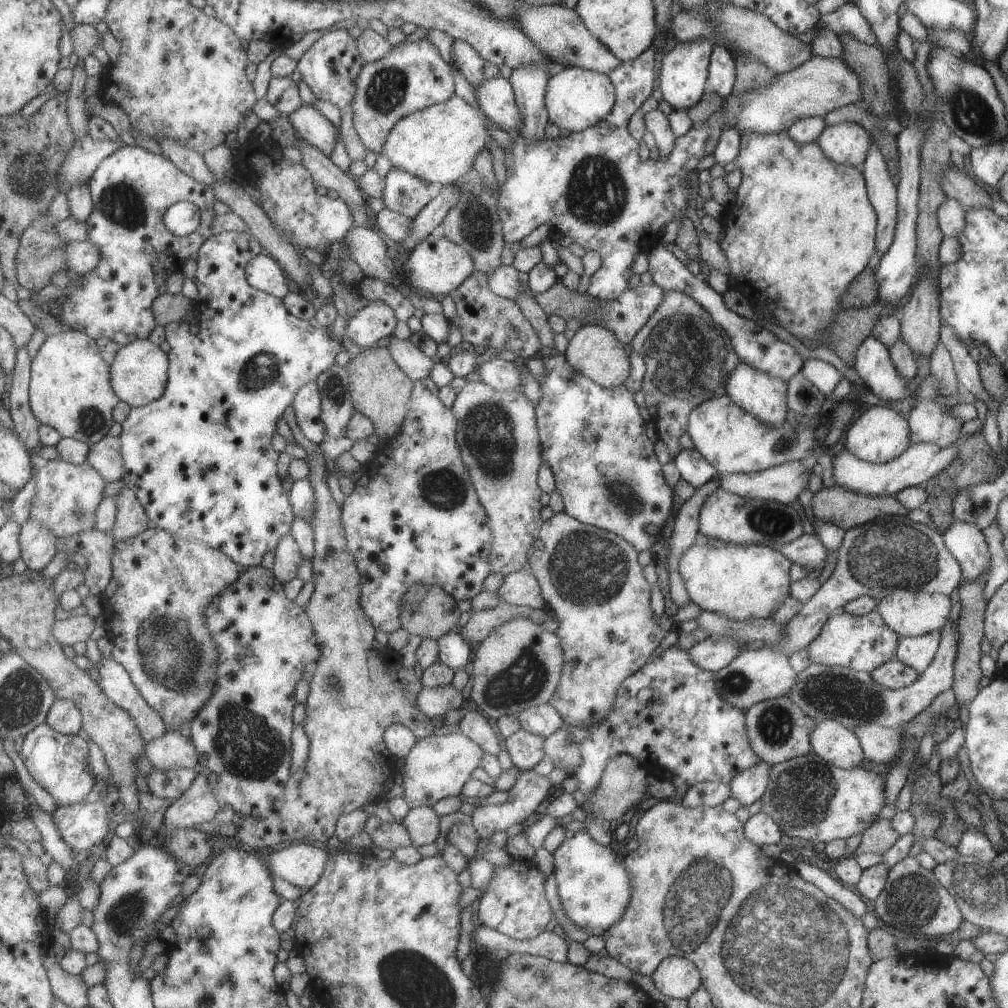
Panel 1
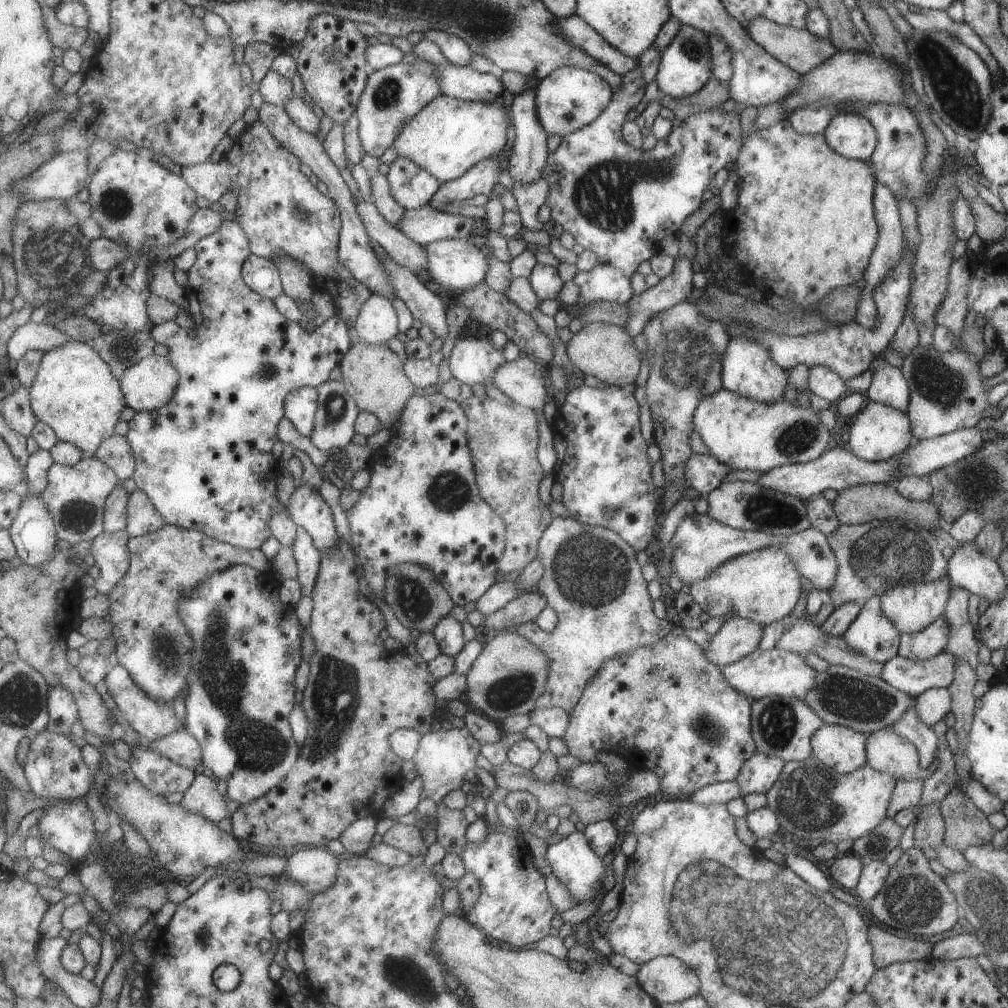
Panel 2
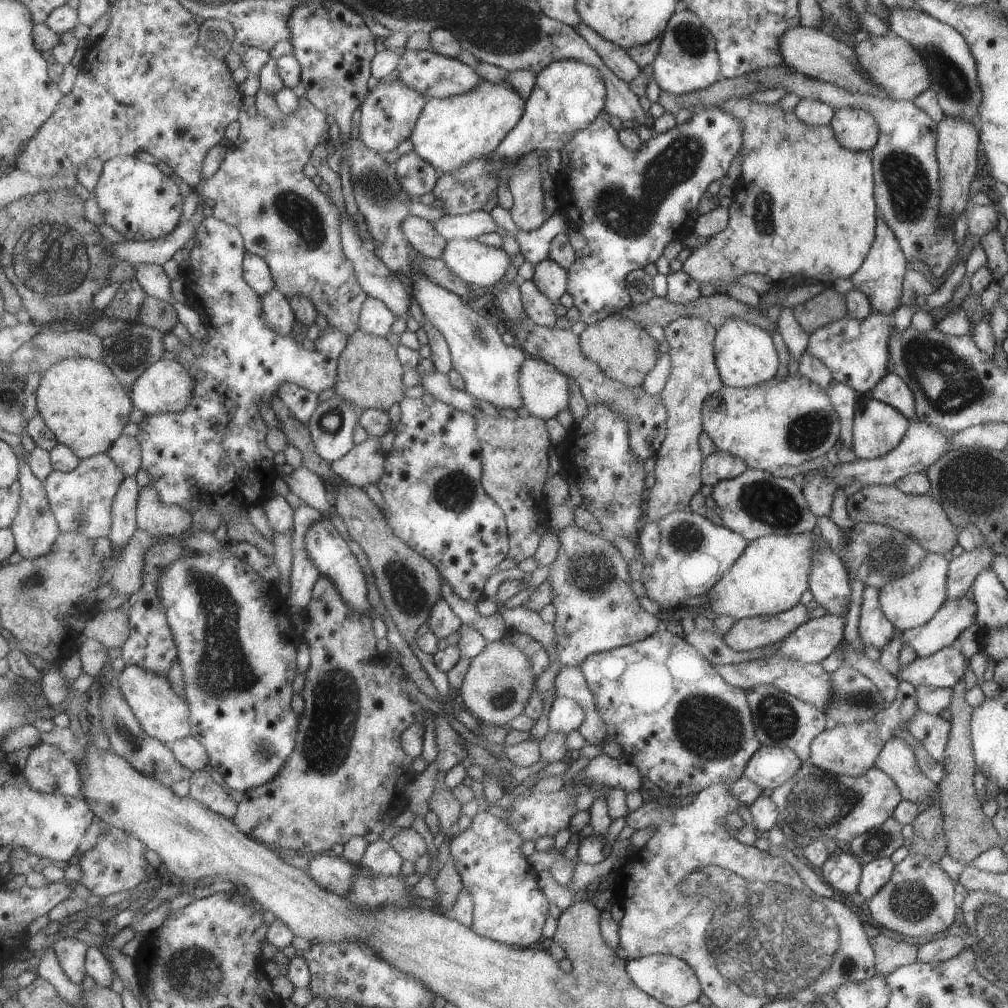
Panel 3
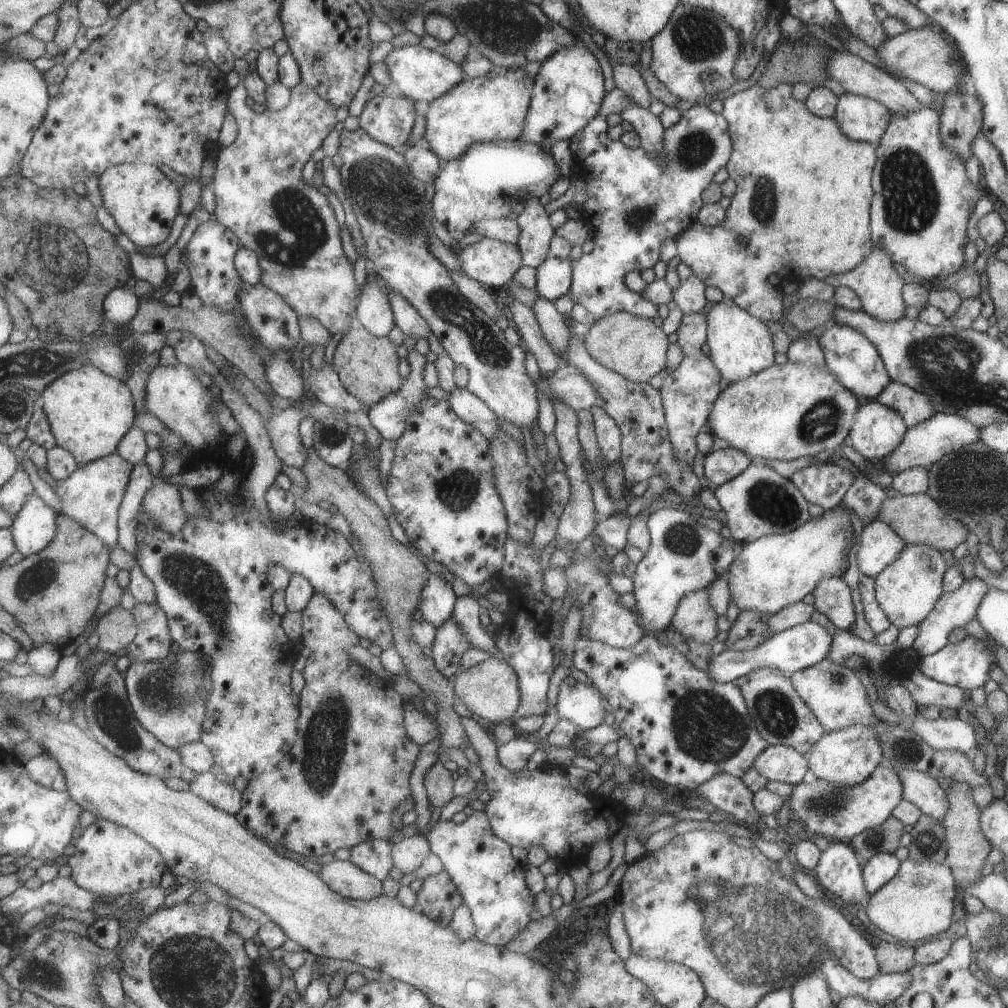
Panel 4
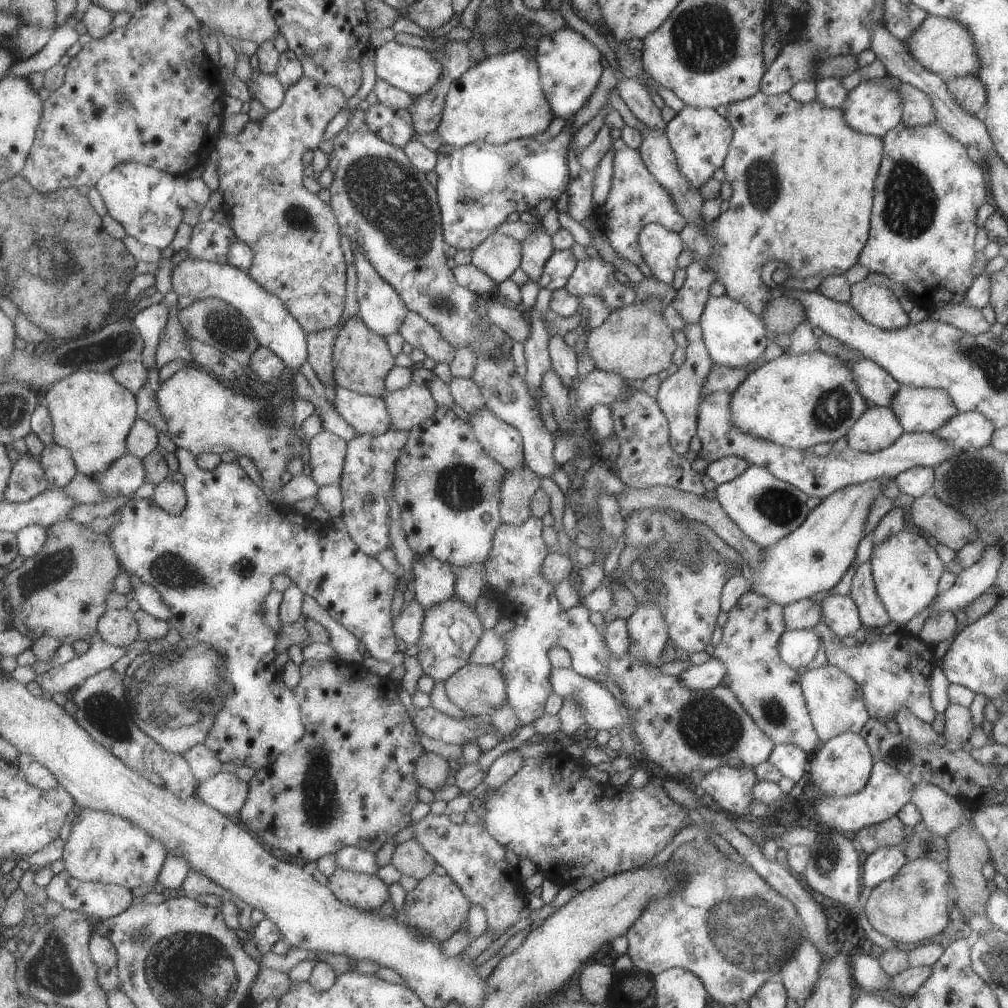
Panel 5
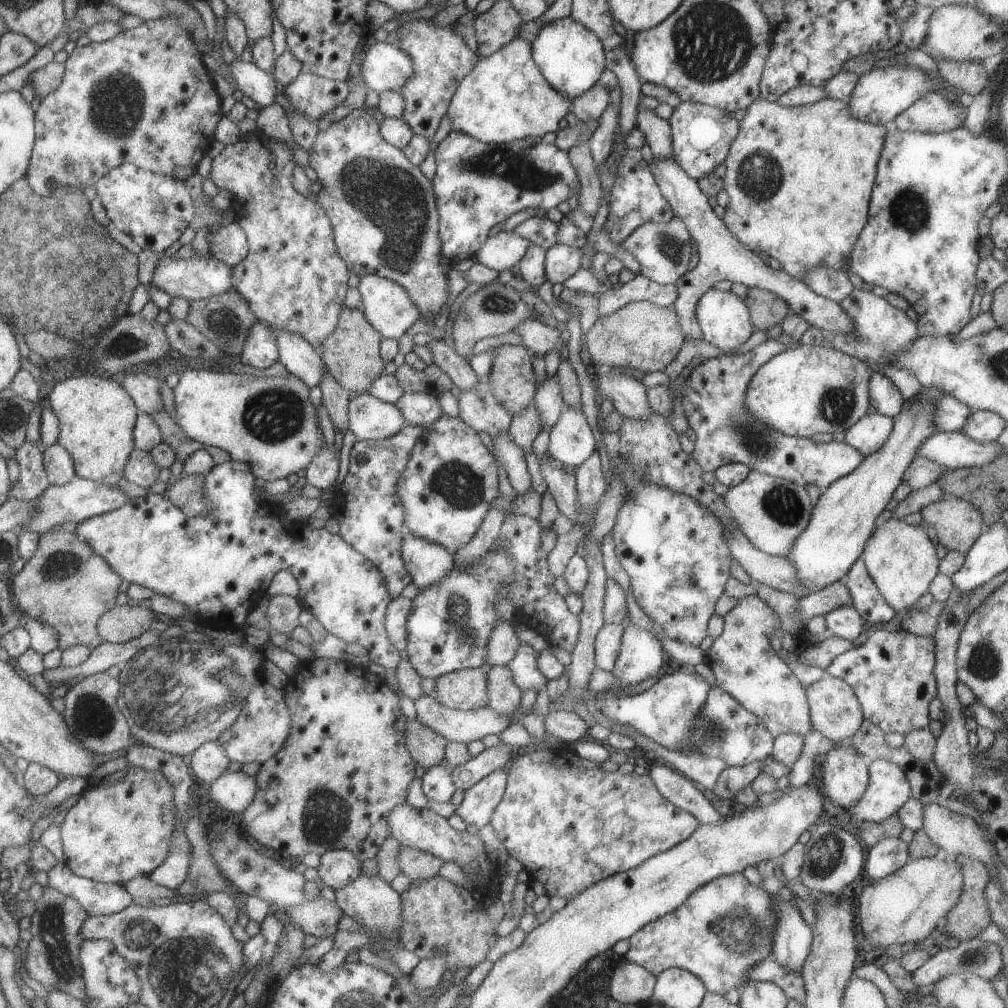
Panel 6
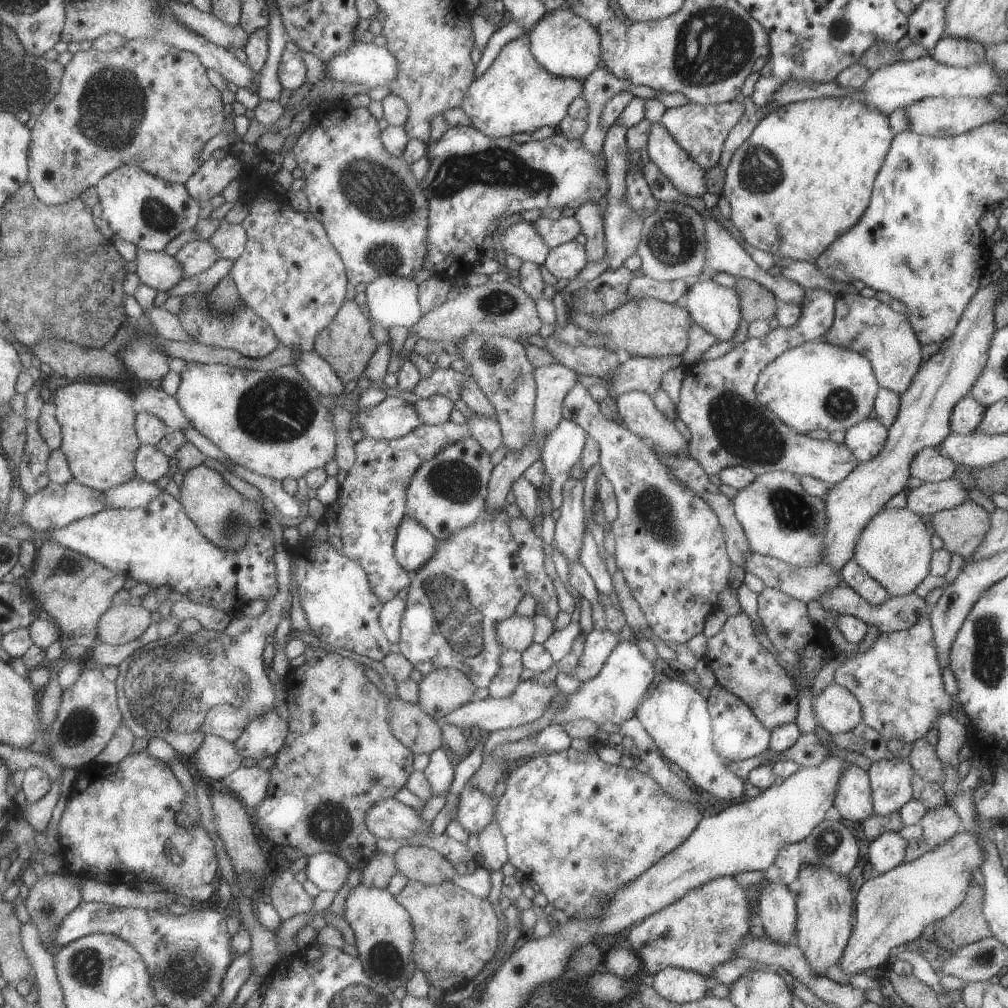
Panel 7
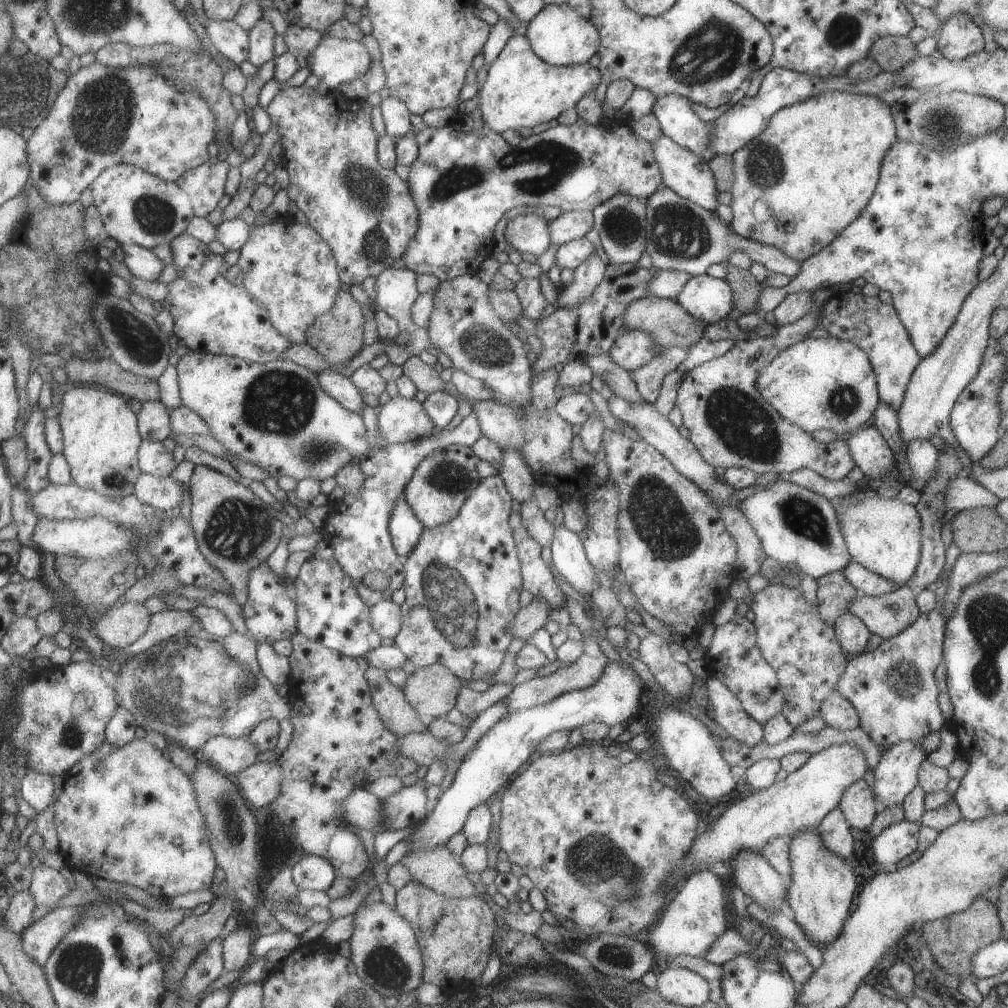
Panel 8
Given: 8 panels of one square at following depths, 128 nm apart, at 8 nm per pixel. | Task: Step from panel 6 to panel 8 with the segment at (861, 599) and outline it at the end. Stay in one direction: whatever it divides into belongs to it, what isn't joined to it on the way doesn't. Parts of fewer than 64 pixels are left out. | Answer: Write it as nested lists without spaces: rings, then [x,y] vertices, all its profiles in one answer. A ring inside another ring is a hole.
[[[851,560],[842,571],[846,579],[860,594],[879,596],[882,594],[889,594],[899,587],[897,583],[867,570],[864,566],[857,564],[853,560]]]

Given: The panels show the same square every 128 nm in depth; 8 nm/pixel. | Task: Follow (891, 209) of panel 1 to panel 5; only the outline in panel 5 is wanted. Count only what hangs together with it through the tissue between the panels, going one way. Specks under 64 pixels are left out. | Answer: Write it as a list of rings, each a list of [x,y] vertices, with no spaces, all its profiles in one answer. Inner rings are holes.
[[[864,280],[850,284],[849,306],[861,318],[881,330],[892,331],[909,325],[909,318],[887,288],[865,284]]]

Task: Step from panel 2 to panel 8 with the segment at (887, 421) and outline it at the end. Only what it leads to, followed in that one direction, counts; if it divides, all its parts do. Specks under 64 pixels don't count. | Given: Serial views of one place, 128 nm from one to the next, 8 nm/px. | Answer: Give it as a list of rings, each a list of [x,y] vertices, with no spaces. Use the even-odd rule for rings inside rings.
[[[875,427],[857,429],[845,442],[855,466],[867,476],[879,476],[895,462],[895,455]]]

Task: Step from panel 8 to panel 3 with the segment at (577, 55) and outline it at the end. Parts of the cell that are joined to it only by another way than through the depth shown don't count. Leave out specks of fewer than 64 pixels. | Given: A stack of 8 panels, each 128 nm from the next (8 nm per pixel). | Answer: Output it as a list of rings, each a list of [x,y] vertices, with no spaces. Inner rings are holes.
[[[577,59],[553,62],[538,74],[533,94],[527,99],[524,117],[493,155],[502,161],[510,161],[533,151],[561,152],[576,132],[591,125],[603,112],[606,96],[607,84],[593,65]]]

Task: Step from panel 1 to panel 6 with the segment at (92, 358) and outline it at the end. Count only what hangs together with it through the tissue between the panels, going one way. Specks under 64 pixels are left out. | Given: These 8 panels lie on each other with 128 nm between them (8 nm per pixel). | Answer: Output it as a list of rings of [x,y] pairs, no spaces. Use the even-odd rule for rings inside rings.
[[[87,374],[80,377],[63,379],[55,384],[49,395],[51,408],[61,421],[59,444],[63,445],[74,458],[77,474],[103,484],[115,485],[126,478],[126,469],[132,452],[136,449],[134,430],[138,419],[137,403],[130,392],[119,382],[101,376]]]

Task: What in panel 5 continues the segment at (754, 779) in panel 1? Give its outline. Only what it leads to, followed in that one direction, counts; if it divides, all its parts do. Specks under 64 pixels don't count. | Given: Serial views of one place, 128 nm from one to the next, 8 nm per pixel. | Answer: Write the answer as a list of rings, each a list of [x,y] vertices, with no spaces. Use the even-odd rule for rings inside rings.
[[[789,743],[774,745],[767,761],[777,768],[782,776],[790,778],[794,783],[801,778],[808,762],[806,752]]]

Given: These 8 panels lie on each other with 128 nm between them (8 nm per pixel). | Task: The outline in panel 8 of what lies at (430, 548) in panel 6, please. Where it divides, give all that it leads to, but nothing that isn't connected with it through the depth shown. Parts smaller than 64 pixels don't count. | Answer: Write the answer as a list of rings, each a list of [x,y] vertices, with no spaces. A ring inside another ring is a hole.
[[[401,495],[390,512],[389,528],[396,551],[404,557],[413,552],[426,526],[415,514],[406,495]]]

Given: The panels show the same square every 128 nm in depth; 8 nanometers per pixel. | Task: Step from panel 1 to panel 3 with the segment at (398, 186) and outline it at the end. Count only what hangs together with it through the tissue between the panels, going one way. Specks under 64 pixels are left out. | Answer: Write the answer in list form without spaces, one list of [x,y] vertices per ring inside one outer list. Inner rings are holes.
[[[415,149],[401,156],[394,165],[402,178],[404,189],[414,200],[427,192],[433,192],[440,179],[438,168],[425,160]]]

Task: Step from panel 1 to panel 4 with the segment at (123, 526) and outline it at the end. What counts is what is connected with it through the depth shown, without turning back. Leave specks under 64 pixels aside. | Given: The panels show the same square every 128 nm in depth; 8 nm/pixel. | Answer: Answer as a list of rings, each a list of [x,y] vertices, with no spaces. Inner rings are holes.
[[[161,479],[155,482],[144,498],[143,508],[162,529],[170,533],[179,532],[189,518],[176,480]]]

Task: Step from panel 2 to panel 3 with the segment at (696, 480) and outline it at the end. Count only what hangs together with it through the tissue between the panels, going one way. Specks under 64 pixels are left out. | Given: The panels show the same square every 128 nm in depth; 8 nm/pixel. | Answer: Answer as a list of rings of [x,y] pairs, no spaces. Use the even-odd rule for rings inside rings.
[[[715,451],[703,458],[700,466],[702,484],[716,485],[719,481],[735,478],[747,468],[745,461],[732,454]]]

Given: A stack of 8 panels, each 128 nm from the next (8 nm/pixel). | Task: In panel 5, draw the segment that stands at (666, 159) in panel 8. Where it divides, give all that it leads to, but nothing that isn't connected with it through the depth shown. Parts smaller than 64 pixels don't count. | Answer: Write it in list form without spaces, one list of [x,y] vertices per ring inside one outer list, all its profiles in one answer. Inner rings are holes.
[[[625,77],[616,82],[615,90],[639,122],[652,131],[664,134],[666,122],[662,119],[660,110],[651,101],[651,92],[646,90],[637,80]]]

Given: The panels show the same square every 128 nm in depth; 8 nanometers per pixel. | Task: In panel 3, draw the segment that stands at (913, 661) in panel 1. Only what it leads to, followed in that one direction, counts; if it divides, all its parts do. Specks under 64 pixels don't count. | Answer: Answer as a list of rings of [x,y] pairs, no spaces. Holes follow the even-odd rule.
[[[964,596],[958,599],[946,598],[929,620],[926,620],[921,626],[902,631],[902,644],[910,646],[917,657],[929,656],[943,647],[952,645],[958,634],[975,622],[975,613],[976,604],[973,599]]]

